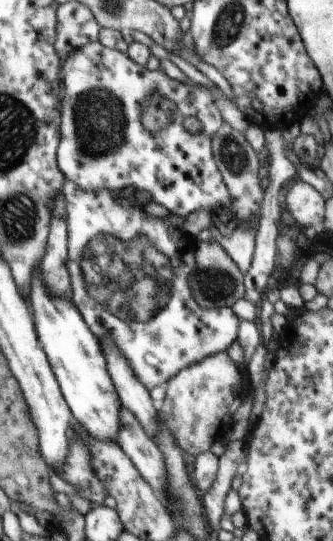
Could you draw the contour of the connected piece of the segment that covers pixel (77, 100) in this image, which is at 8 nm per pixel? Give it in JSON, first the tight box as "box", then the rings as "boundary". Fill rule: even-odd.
{"box":[57,40,231,217],"boundary":[[[99,40],[78,47],[61,64],[61,82],[64,96],[61,98],[60,144],[57,148],[57,163],[65,180],[75,182],[87,191],[108,189],[116,192],[134,188],[150,192],[152,200],[170,210],[171,214],[187,217],[198,209],[209,210],[214,216],[222,209],[231,210],[231,194],[218,170],[211,145],[213,134],[225,123],[208,88],[197,84],[187,85],[171,79],[160,68],[149,70],[136,64],[127,53],[104,46]],[[152,97],[170,99],[177,113],[168,127],[151,133],[141,122],[141,108]],[[196,115],[202,124],[198,134],[191,134],[184,127],[187,116]]]}

